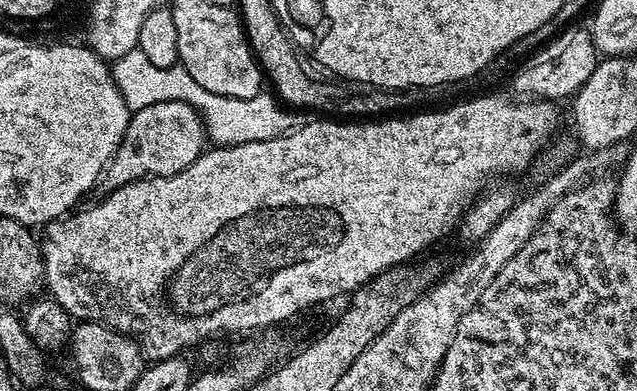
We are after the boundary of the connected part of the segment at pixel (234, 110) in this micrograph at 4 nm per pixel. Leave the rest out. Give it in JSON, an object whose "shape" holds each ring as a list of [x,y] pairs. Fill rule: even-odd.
{"shape":[[[138,49],[114,60],[112,73],[114,83],[118,85],[122,99],[131,112],[140,108],[148,108],[148,104],[187,102],[193,110],[197,110],[202,115],[202,124],[206,128],[207,139],[219,147],[272,140],[276,136],[295,129],[300,122],[300,119],[294,115],[297,113],[293,109],[279,105],[273,93],[263,92],[251,98],[220,96],[216,92],[208,92],[208,88],[200,88],[200,84],[196,84],[196,80],[188,76],[188,72],[182,65],[156,68],[156,64],[152,64],[152,60],[148,60],[148,56],[144,56],[144,52]]]}

